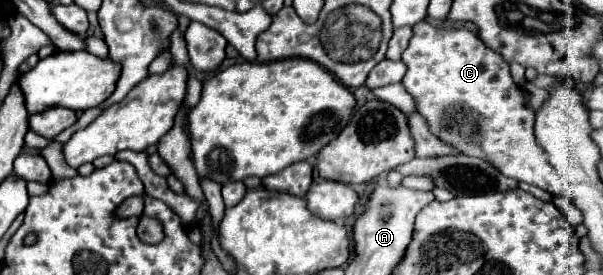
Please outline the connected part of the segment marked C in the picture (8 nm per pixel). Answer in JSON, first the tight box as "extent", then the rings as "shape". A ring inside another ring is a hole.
{"extent":[403,22,569,196],"shape":[[[419,22],[413,26],[413,38],[403,52],[403,62],[407,64],[403,86],[413,96],[417,112],[427,120],[431,134],[459,154],[487,160],[509,178],[539,186],[549,194],[569,196],[565,182],[545,162],[545,154],[535,142],[535,112],[527,104],[523,87],[513,82],[503,56],[495,54],[479,36]]]}

